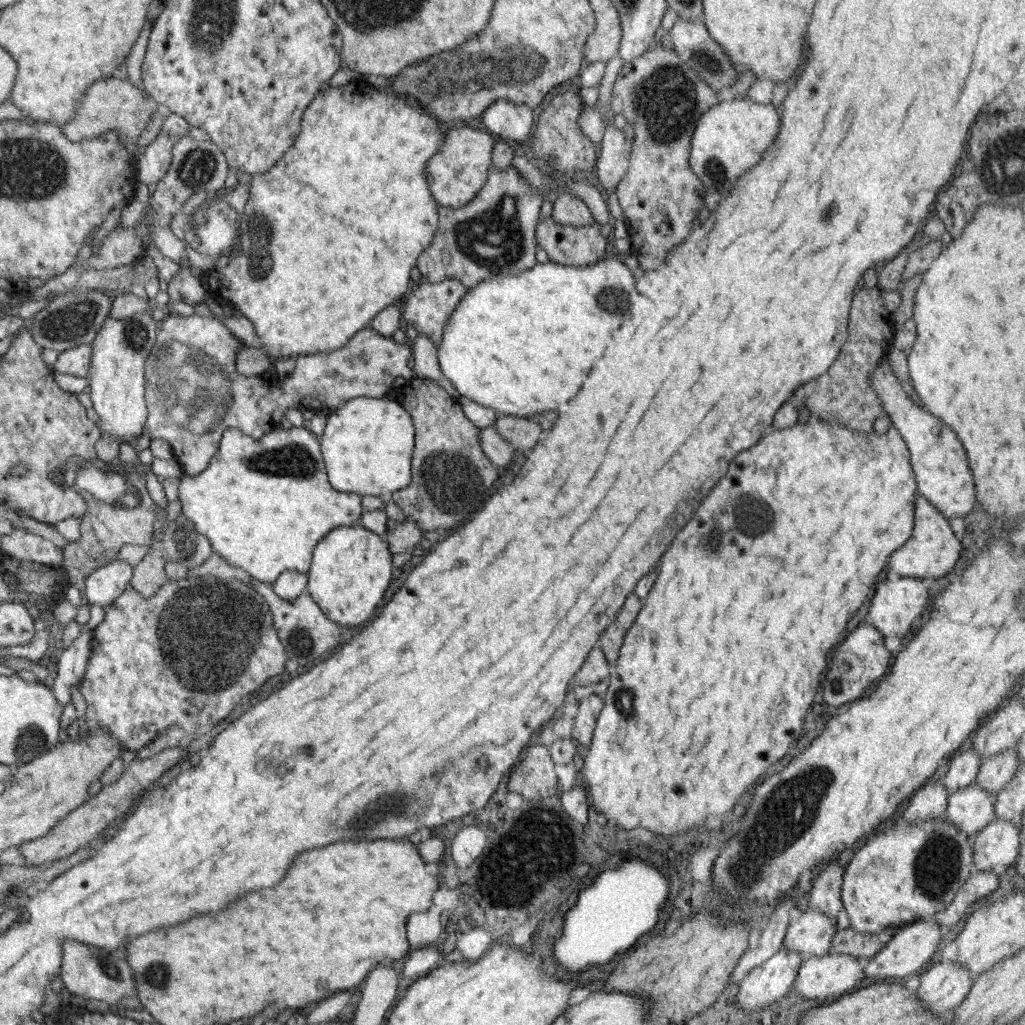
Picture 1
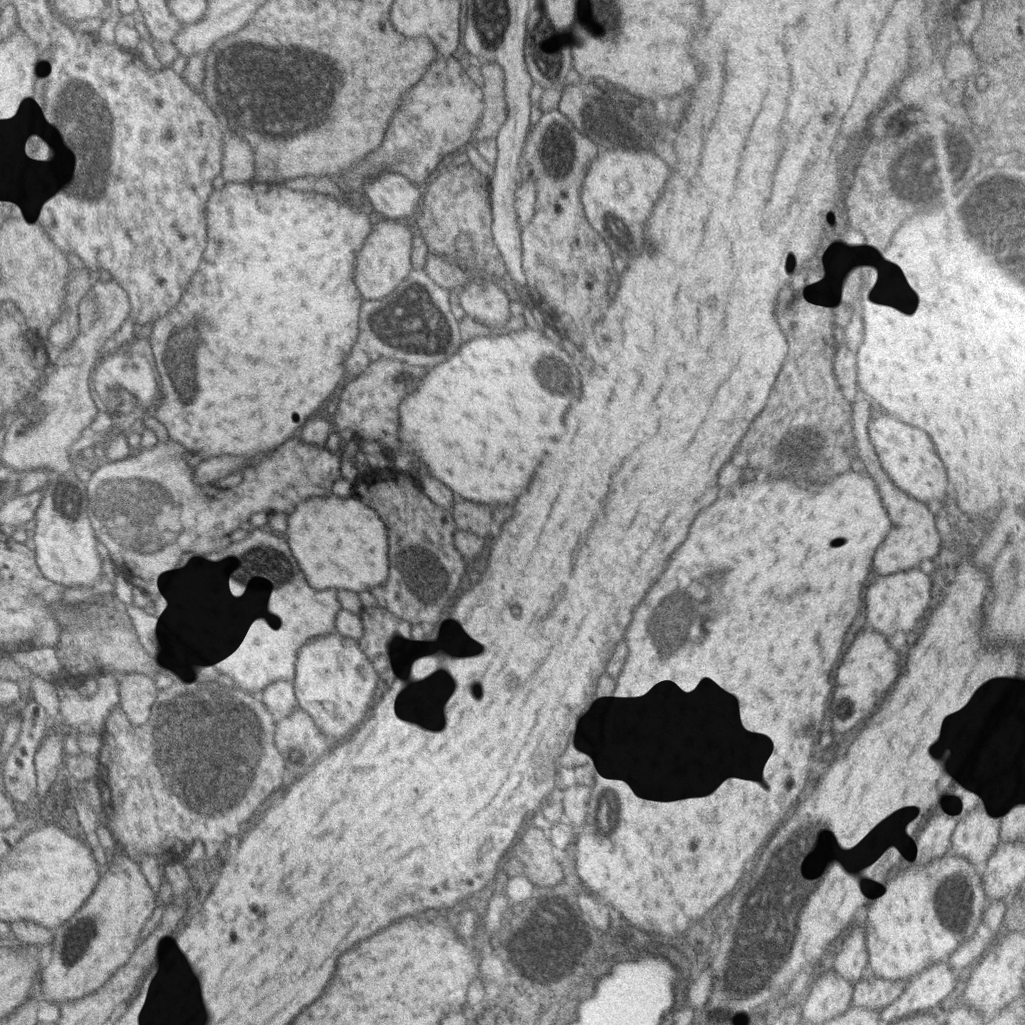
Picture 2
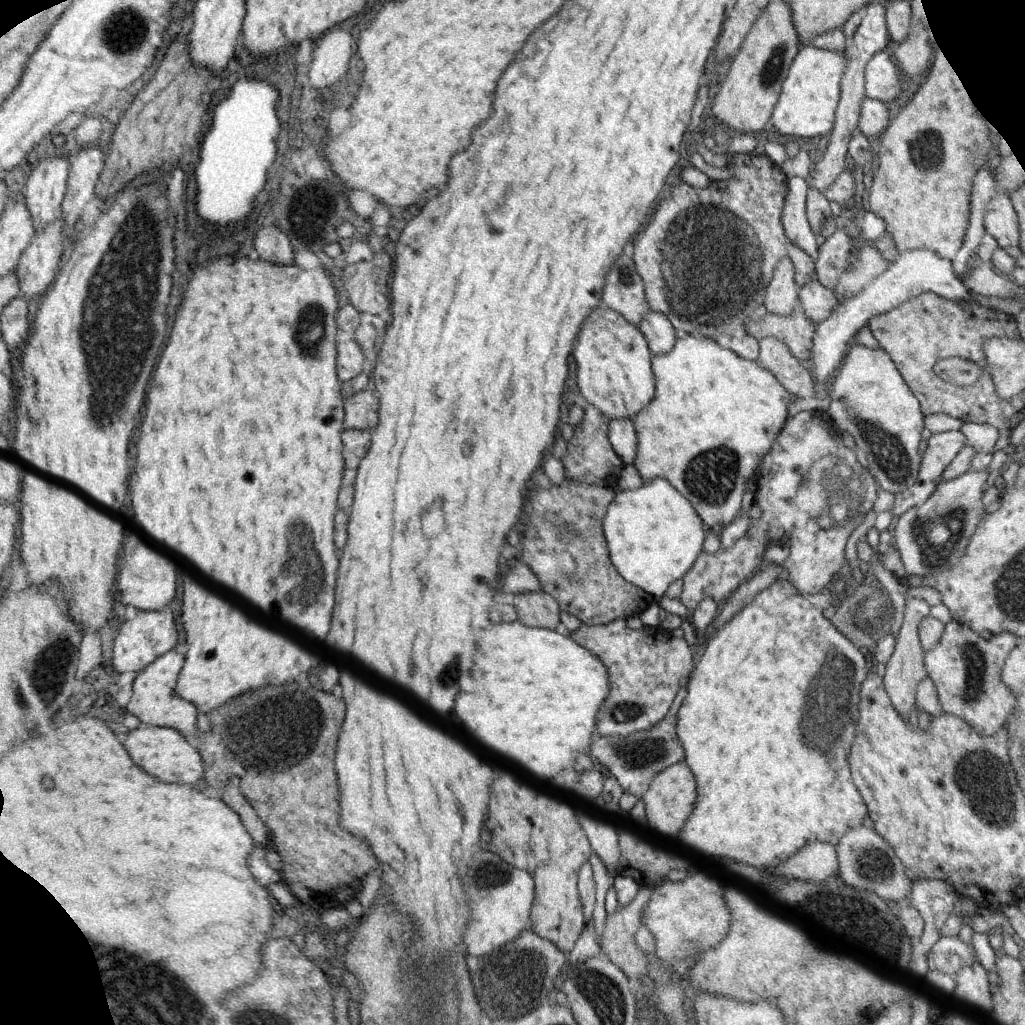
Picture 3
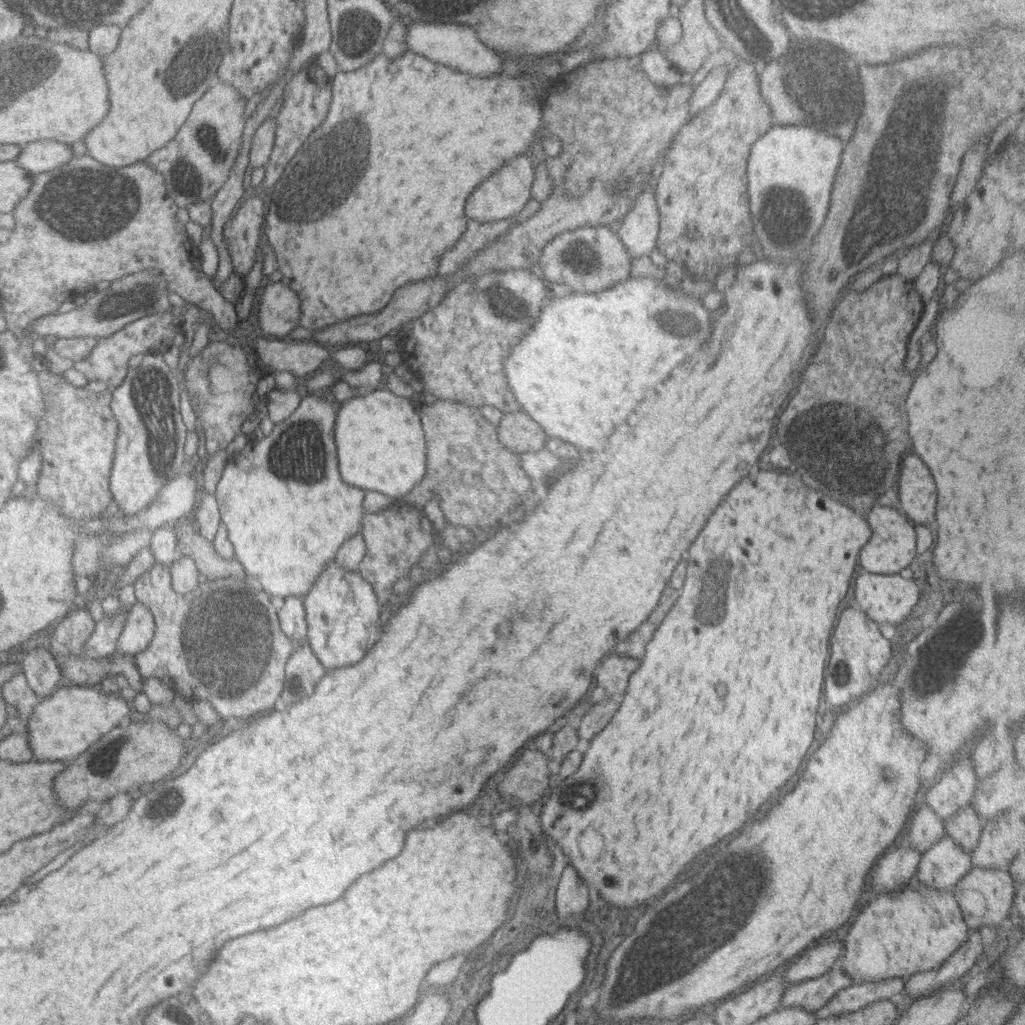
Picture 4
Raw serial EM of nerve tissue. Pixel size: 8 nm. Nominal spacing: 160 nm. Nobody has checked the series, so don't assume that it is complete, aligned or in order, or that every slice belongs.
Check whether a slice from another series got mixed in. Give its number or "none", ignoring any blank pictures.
none

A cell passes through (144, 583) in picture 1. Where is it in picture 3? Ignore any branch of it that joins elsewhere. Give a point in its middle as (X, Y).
(781, 296)

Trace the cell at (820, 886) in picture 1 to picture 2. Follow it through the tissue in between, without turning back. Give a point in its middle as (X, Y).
(849, 963)

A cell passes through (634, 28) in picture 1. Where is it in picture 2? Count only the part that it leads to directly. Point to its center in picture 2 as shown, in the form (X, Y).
(498, 11)

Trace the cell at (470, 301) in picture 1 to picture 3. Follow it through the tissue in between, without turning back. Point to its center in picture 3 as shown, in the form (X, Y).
(534, 716)

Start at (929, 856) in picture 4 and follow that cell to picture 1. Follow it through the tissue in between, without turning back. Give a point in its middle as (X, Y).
(971, 809)

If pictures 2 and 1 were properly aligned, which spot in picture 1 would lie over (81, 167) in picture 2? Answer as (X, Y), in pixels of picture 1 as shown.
(210, 49)

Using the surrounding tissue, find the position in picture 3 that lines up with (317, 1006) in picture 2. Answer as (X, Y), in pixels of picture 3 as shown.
(525, 53)

